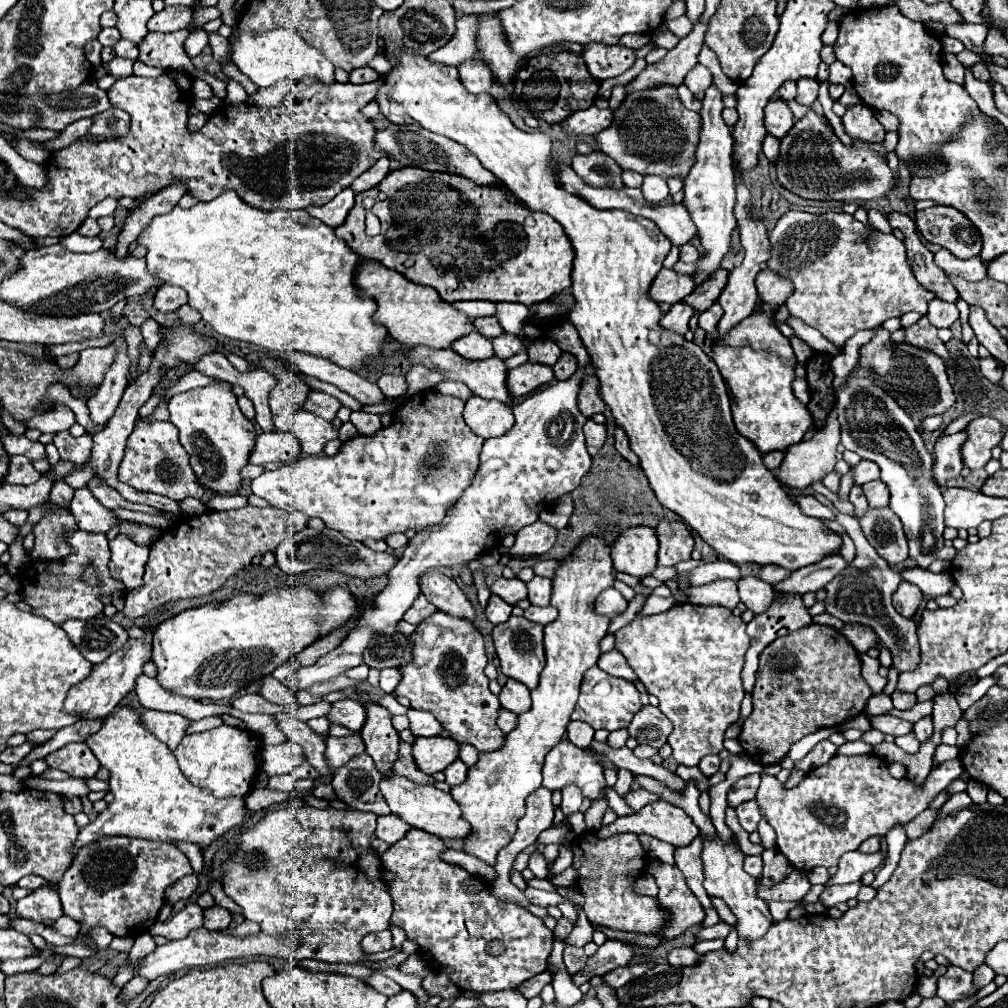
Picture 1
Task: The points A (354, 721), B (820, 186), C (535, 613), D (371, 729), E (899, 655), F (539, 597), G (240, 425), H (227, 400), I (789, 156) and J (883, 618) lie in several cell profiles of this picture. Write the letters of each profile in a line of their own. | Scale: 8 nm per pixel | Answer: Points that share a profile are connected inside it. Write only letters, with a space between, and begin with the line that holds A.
A
B I
C
D
E J
F
G H

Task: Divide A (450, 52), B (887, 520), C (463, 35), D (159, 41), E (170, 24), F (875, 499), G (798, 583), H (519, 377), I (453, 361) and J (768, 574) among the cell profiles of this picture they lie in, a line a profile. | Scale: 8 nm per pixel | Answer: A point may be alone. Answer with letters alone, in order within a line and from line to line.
A C
B
D
E
F
G
H
I
J

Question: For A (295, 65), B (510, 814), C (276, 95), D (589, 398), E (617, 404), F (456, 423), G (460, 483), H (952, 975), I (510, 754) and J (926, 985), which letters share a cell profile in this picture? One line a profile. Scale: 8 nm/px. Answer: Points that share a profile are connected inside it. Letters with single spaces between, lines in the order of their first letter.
A
B I
C
D
E
F G
H
J

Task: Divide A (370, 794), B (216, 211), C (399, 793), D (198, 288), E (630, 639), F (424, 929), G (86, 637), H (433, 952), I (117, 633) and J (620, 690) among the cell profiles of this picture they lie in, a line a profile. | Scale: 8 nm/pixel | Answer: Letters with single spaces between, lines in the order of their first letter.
A
B D
C
E
F H
G I
J

